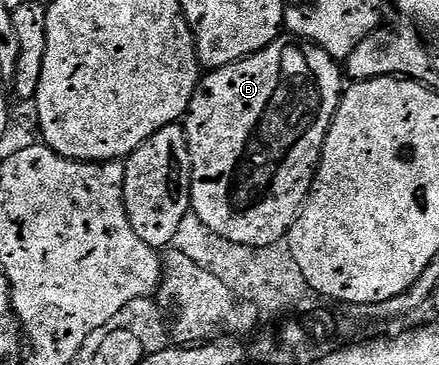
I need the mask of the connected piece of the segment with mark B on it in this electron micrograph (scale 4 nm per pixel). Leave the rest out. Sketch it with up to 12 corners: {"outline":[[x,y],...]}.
{"outline":[[318,44],[208,71],[185,117],[191,211],[291,230],[345,91]]}

